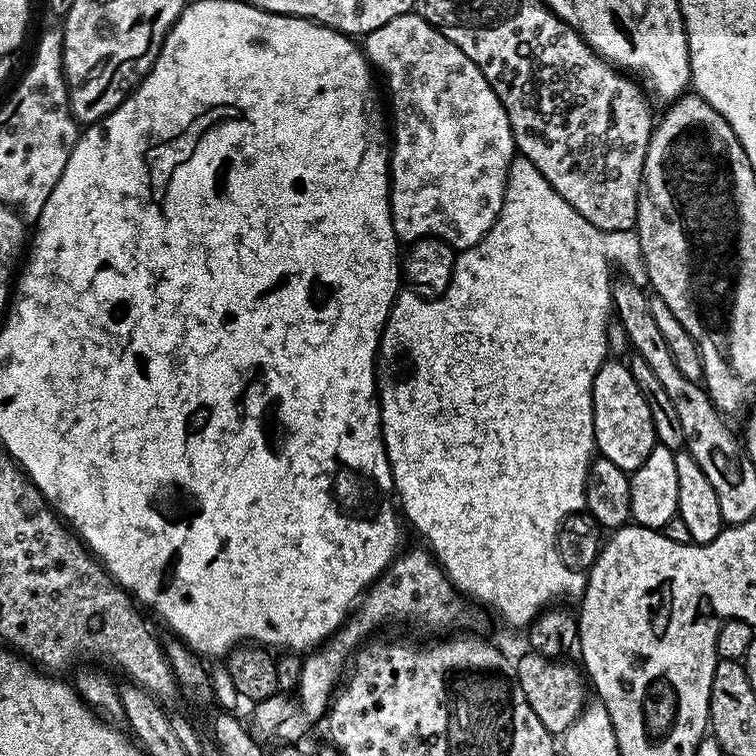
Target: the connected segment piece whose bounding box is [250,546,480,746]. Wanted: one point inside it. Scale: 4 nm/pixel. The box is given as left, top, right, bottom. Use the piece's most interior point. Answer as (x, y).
(414, 587)

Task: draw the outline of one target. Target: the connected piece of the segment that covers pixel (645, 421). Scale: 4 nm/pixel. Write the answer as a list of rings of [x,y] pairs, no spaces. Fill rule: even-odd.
[[[616,358],[605,359],[601,364],[598,374],[594,374],[594,386],[592,387],[592,409],[594,410],[594,438],[596,439],[596,452],[604,456],[610,462],[614,462],[614,466],[618,466],[622,471],[632,473],[638,470],[638,466],[642,466],[642,462],[646,462],[646,457],[649,456],[650,450],[654,450],[657,444],[656,435],[654,434],[654,422],[650,422],[650,410],[646,407],[646,398],[642,398],[642,390],[638,390],[638,386],[634,382],[634,374],[628,369],[627,363],[612,360]]]

